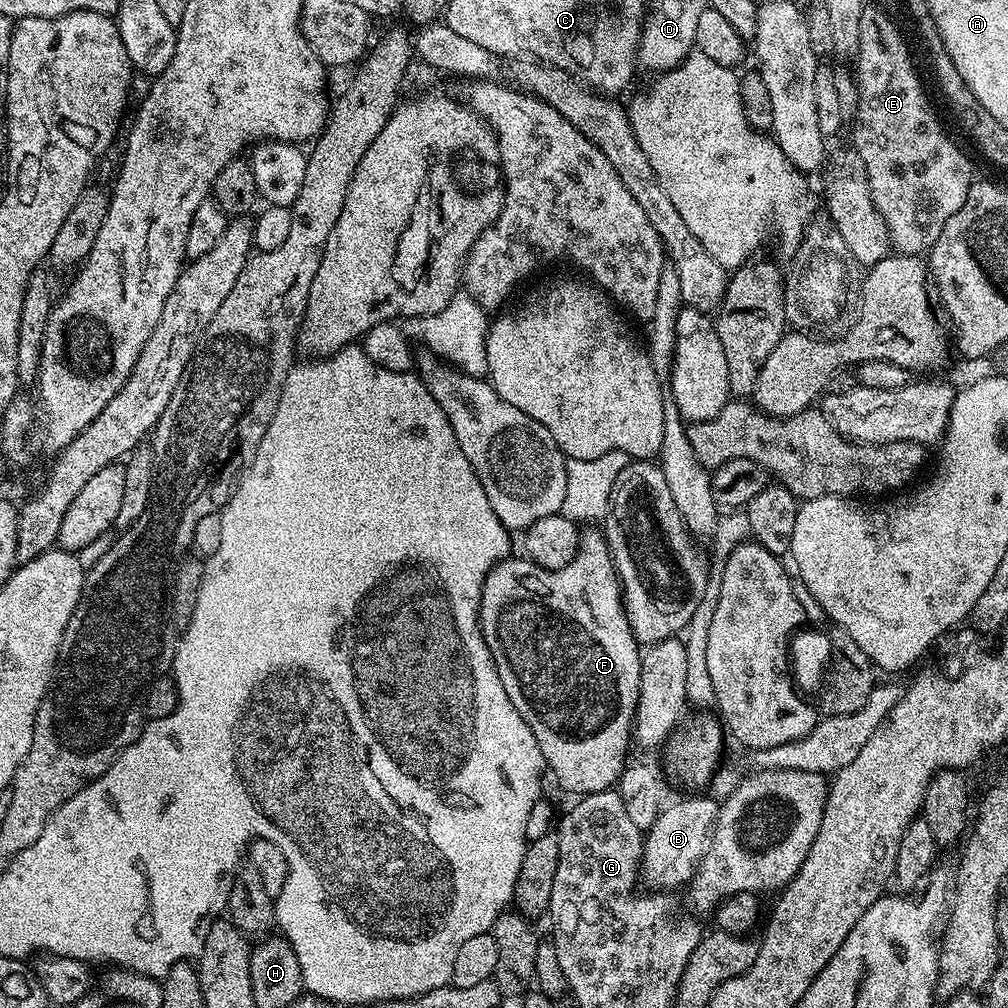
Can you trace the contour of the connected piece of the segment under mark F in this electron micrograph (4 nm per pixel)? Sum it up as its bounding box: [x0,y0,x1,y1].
[478,526,642,798]

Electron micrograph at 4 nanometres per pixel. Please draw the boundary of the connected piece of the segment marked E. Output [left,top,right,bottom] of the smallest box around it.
[854,6,974,254]

